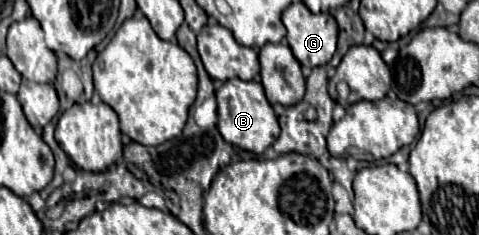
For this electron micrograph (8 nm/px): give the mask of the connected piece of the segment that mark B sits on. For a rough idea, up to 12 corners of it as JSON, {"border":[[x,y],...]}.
{"border":[[239,78],[215,92],[217,128],[253,154],[279,136],[259,82]]}

